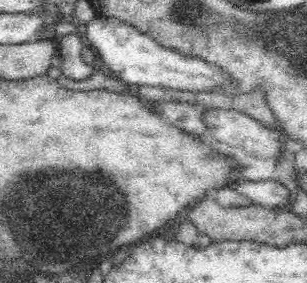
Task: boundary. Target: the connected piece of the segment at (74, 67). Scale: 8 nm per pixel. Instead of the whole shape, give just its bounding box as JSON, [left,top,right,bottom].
[59,33,94,81]

